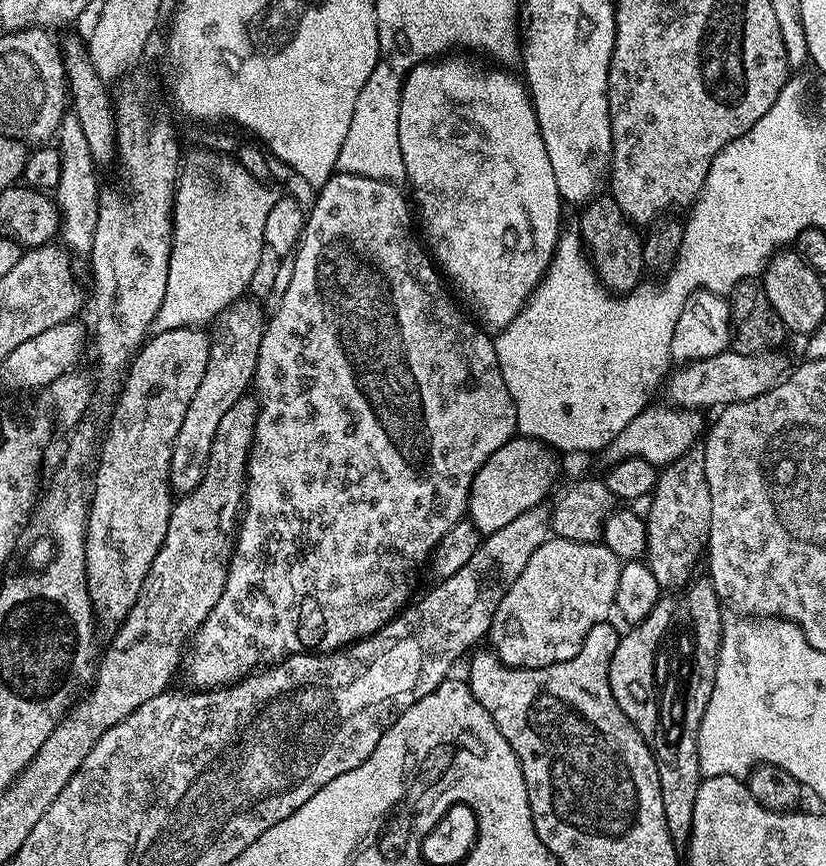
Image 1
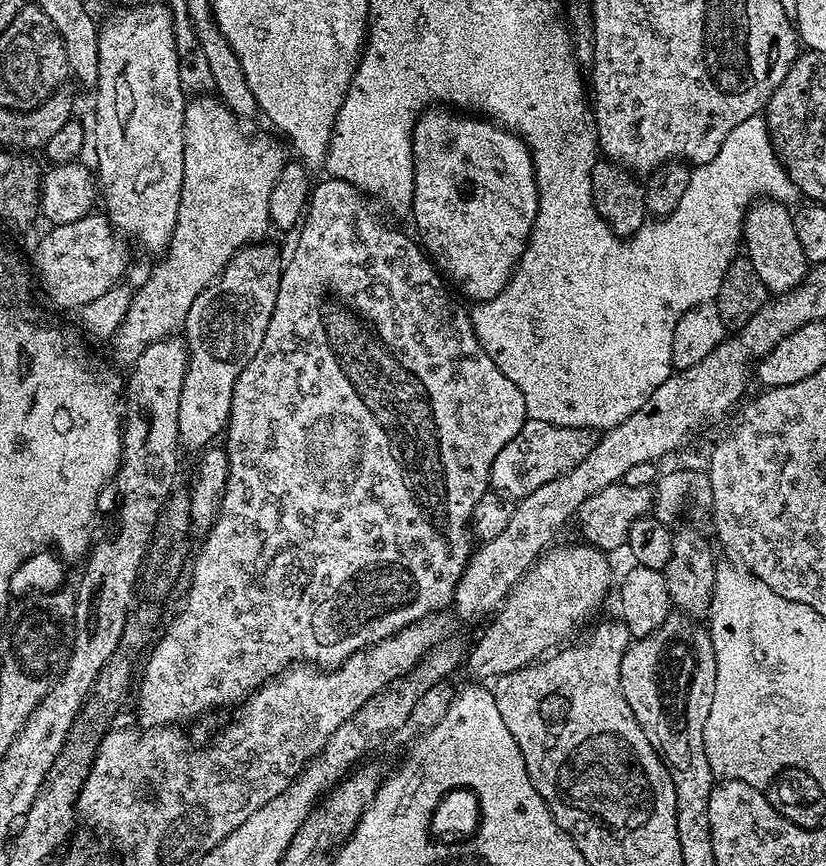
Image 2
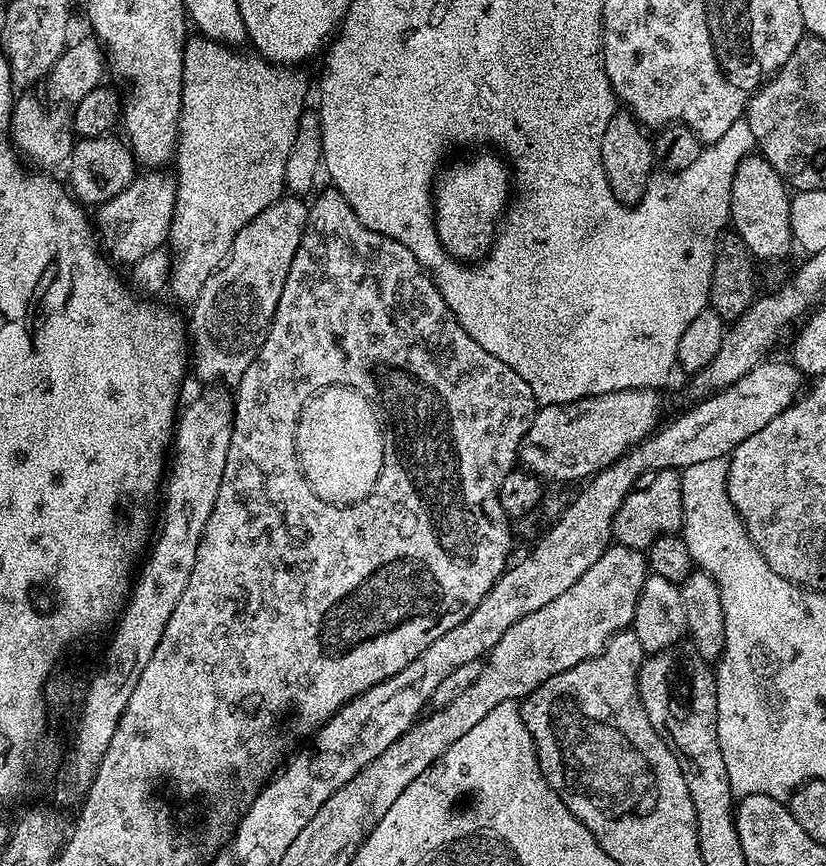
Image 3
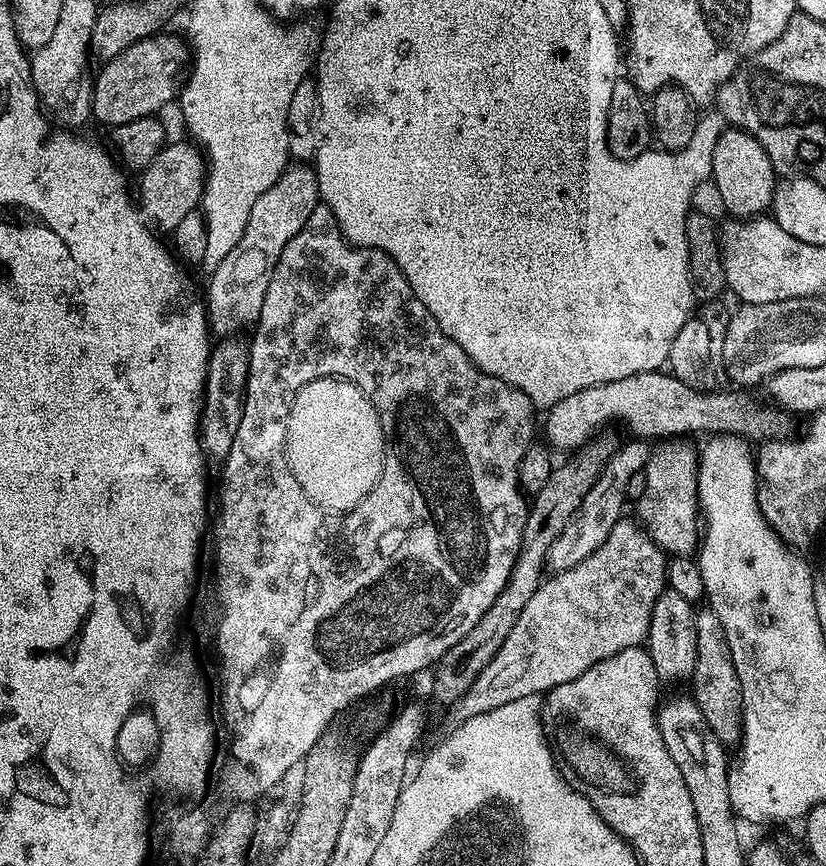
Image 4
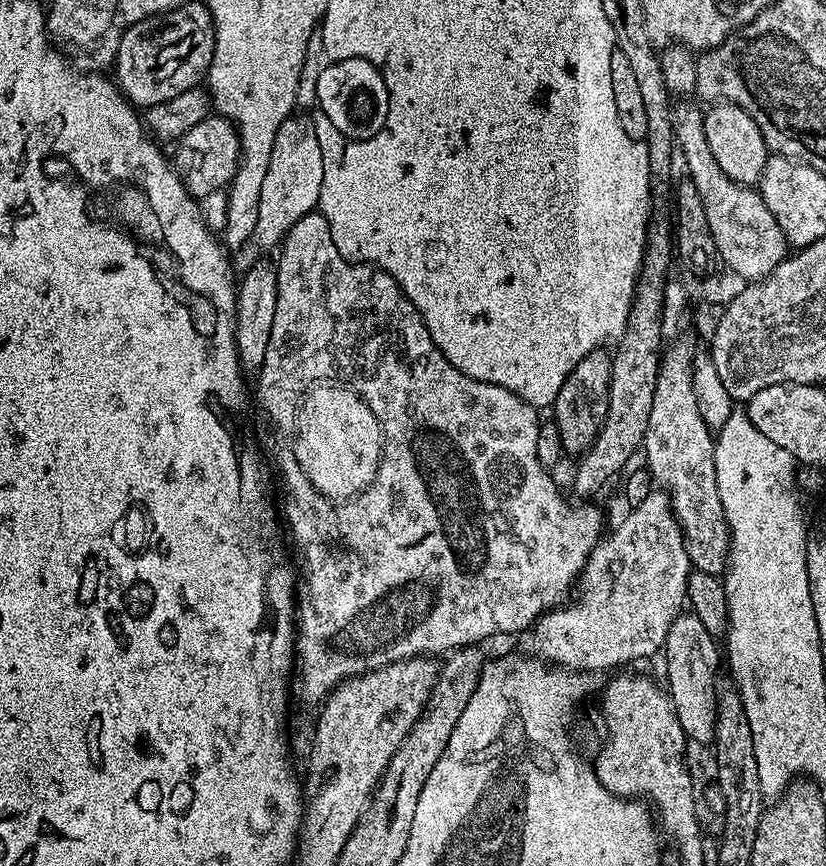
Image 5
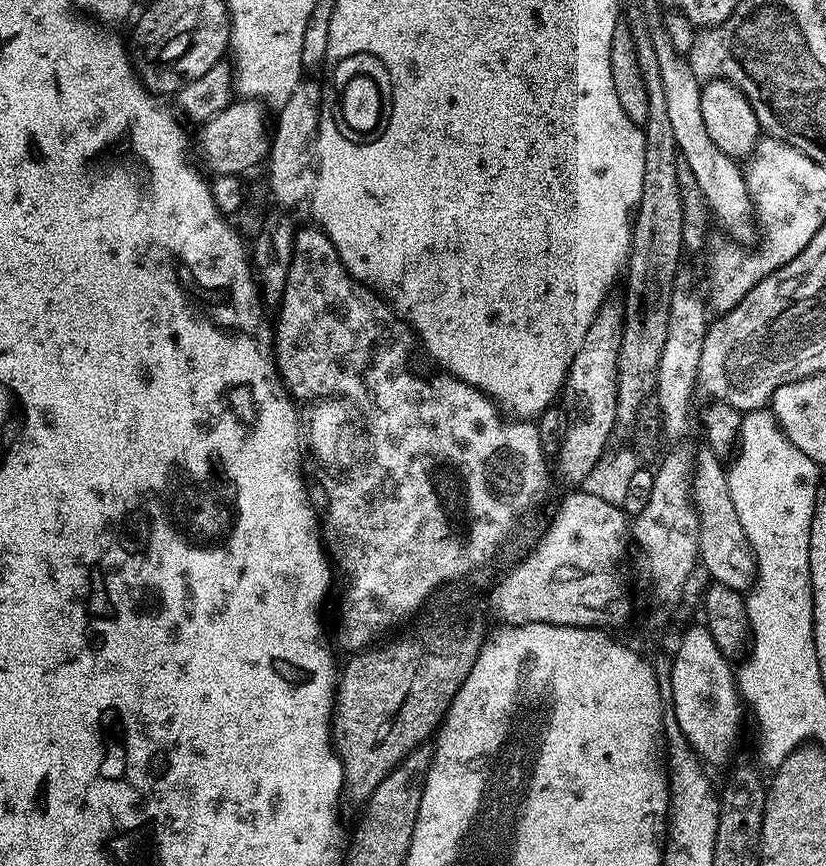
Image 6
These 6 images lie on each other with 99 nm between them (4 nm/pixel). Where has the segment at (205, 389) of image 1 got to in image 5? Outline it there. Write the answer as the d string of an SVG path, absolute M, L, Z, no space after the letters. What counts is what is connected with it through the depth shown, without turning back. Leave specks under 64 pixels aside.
M293 114L278 130L278 138L274 140L274 150L270 158L270 167L266 170L266 178L262 182L262 194L258 198L258 223L254 226L254 234L238 249L239 267L247 269L255 260L261 259L268 251L279 249L284 235L306 214L317 211L322 190L322 146L318 146L316 121L311 115Z

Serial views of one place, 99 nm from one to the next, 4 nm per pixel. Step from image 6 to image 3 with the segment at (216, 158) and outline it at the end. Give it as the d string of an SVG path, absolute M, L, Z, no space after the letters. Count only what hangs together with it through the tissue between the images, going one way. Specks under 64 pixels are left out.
M148 170L137 175L132 184L122 190L122 194L99 205L95 209L96 216L94 212L94 224L103 251L110 257L111 263L131 266L152 250L165 247L169 243L168 231L172 229L175 209L176 178L168 170Z

